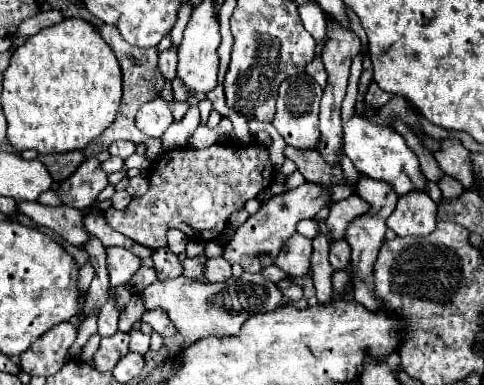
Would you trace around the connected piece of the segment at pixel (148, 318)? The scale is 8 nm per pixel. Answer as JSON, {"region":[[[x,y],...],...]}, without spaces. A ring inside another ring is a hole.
{"region":[[[151,310],[151,312],[145,312],[141,322],[147,322],[153,326],[155,332],[159,332],[163,338],[169,338],[173,334],[177,334],[173,322],[167,318],[167,314],[163,310]]]}

